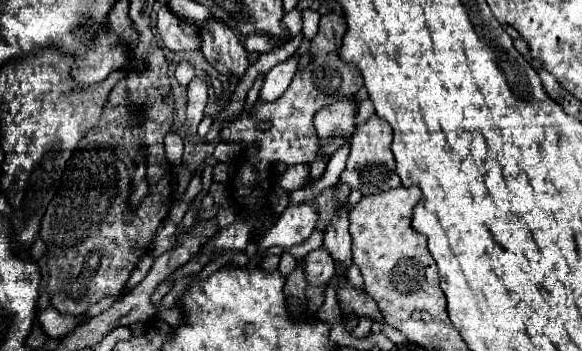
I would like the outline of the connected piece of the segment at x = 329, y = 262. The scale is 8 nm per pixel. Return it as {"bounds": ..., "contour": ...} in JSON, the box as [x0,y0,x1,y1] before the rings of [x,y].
{"bounds":[302,247,334,285],"contour":[[[324,247],[310,251],[302,259],[302,265],[310,285],[324,285],[334,277],[334,259]]]}

